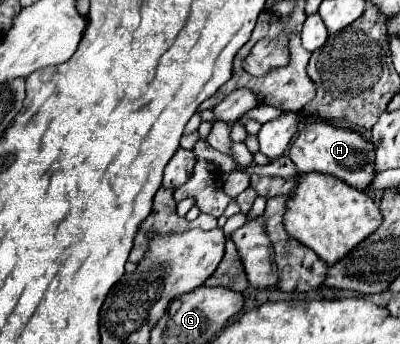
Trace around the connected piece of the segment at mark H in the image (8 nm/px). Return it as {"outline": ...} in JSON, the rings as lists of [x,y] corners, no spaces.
{"outline":[[[315,122],[309,124],[297,140],[289,148],[289,158],[295,162],[295,166],[301,172],[319,172],[319,174],[329,174],[345,184],[365,190],[373,178],[373,146],[369,140],[365,140],[361,134],[345,130],[345,128],[335,128],[327,122]]]}

